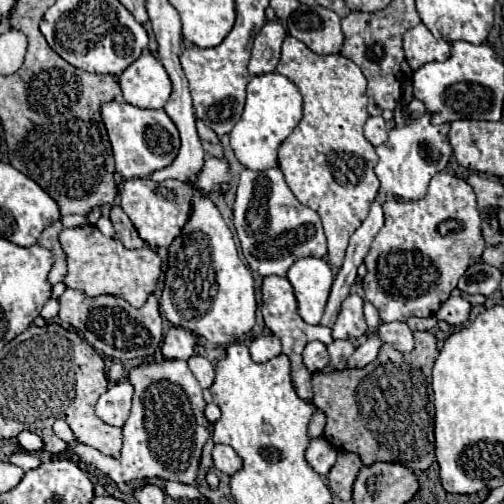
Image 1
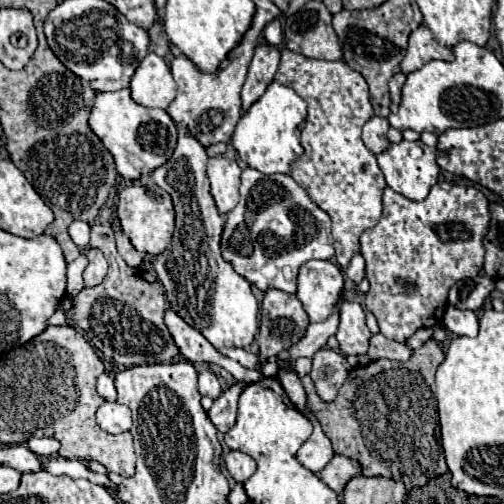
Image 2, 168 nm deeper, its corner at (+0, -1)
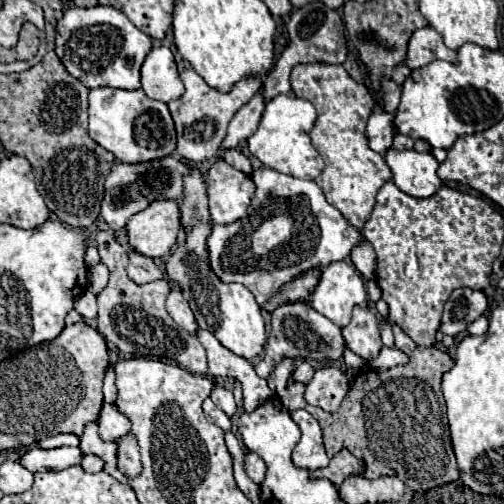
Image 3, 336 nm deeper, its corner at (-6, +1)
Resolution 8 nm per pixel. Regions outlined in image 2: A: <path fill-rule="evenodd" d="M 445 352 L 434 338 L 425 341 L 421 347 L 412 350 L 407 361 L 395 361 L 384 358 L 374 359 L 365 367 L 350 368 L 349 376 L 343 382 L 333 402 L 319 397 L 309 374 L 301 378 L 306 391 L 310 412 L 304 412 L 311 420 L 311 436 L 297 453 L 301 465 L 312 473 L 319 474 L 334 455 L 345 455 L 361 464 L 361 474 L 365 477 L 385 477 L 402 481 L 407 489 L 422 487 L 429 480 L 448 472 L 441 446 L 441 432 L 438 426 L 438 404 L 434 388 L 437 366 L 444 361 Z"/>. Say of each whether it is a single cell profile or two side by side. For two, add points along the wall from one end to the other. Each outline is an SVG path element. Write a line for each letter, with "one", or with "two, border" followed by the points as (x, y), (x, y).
A: two, border (310, 411), (329, 439), (332, 449), (336, 454)

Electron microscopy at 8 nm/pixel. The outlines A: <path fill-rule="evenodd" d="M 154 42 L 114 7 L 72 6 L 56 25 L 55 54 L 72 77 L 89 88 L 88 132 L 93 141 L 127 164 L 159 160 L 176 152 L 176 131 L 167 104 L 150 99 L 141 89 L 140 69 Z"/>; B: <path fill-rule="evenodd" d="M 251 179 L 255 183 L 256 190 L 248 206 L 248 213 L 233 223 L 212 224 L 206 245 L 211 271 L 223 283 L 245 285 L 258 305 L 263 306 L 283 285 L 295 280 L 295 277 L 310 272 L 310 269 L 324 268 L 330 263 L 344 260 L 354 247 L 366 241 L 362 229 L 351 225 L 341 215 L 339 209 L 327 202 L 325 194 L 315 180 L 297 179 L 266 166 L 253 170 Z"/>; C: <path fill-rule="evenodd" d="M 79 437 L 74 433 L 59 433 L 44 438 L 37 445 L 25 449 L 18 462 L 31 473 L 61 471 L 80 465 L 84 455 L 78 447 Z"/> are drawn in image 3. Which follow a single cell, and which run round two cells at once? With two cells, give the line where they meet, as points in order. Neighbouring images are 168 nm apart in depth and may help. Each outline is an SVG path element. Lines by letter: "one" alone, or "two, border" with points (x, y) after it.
A: two, border (140, 88), (126, 89), (103, 86), (93, 87), (89, 90)
B: one
C: two, border (37, 445), (42, 448), (55, 448), (64, 445), (77, 446)

